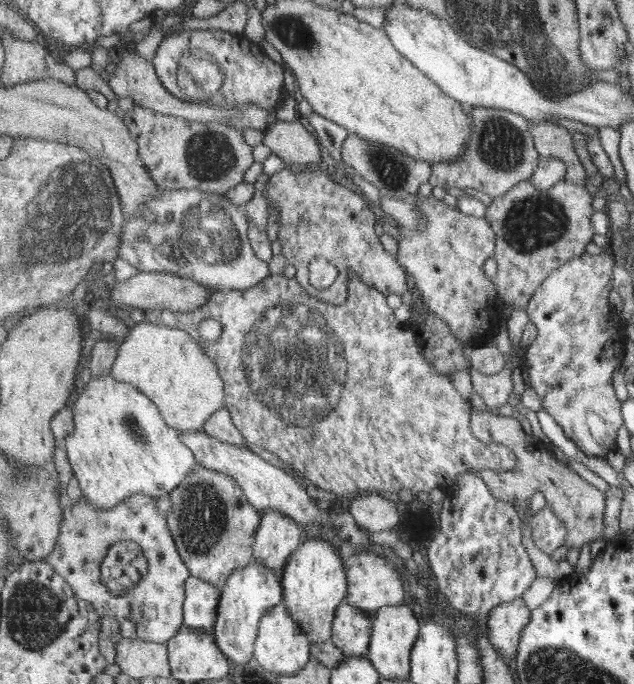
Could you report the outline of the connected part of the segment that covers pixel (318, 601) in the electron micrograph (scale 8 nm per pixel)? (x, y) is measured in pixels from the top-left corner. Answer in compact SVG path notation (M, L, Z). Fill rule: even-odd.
M321 536L301 543L297 552L289 557L282 574L283 601L293 619L309 635L312 643L332 639L337 610L349 598L349 575L339 548Z

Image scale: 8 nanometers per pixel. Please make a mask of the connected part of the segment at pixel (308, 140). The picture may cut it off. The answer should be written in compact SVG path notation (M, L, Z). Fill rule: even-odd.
M298 120L271 123L264 132L264 144L287 165L297 168L321 163L321 146Z

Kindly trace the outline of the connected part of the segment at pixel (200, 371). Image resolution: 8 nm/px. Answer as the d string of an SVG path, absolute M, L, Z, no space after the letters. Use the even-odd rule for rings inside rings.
M147 320L139 323L130 332L126 342L120 345L119 355L112 367L113 375L119 381L125 381L137 386L148 398L160 408L161 414L169 426L181 431L201 431L205 422L219 409L226 407L224 378L220 375L217 364L197 343L188 331L179 330L162 323L152 324Z

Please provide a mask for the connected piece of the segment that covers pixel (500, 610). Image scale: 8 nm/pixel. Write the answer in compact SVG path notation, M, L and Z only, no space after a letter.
M522 597L504 602L491 612L487 620L487 634L505 661L510 662L511 658L516 658L521 644L521 633L530 620L532 611Z

